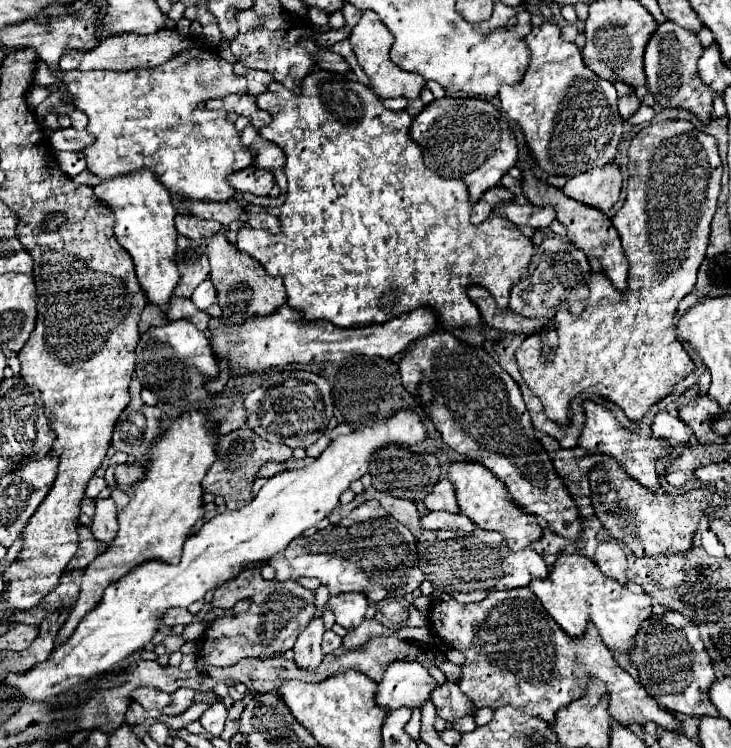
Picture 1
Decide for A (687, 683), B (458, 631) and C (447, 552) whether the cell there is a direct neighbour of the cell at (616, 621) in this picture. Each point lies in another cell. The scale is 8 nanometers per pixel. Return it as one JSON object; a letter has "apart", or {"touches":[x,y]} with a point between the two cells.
{"A":{"touches":[636,635]},"B":{"touches":[565,631]},"C":{"touches":[540,578]}}

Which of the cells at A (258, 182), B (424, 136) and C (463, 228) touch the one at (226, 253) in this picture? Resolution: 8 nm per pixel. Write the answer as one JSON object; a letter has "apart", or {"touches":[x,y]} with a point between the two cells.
{"A":"apart","B":"apart","C":{"touches":[265,270]}}

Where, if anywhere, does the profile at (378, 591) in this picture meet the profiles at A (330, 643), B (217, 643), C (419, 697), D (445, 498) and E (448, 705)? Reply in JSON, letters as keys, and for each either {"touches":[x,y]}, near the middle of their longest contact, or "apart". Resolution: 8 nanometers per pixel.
{"A":"apart","B":{"touches":[285,580]},"C":"apart","D":"apart","E":"apart"}

